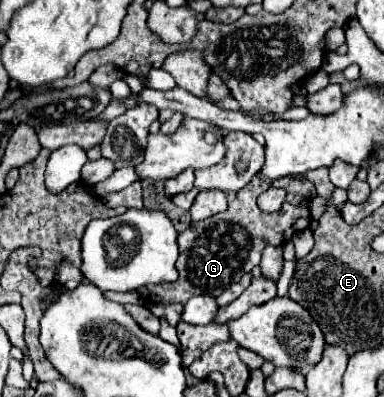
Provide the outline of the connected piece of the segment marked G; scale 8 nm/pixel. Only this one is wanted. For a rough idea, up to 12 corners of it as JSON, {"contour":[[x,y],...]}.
{"contour":[[269,184],[229,192],[225,212],[179,234],[179,278],[137,292],[161,304],[219,296],[311,224]]}

